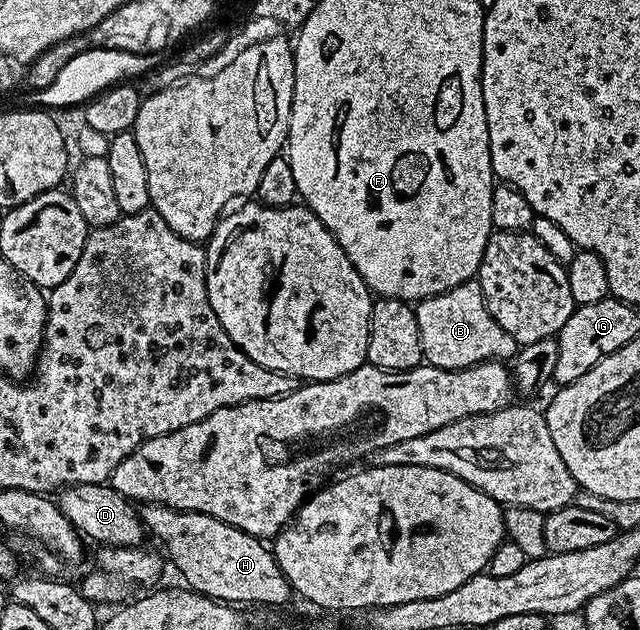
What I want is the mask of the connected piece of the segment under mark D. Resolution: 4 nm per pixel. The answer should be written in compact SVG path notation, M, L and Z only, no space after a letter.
M76 484L64 486L57 491L56 501L60 512L68 516L68 520L83 539L98 542L102 546L140 546L143 545L144 527L135 503L116 492L109 484Z

